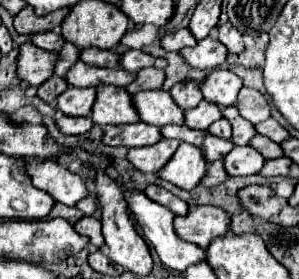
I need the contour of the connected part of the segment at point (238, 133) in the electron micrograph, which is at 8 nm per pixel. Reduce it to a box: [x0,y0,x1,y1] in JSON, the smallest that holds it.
[222,106,256,144]

